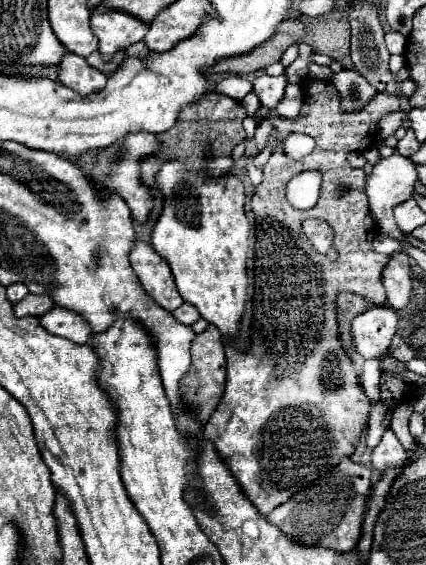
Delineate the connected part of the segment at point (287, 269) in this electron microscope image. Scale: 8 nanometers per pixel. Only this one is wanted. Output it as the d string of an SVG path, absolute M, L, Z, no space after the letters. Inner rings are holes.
M306 79L302 81L304 99L310 99L310 109L306 115L298 115L296 119L286 119L270 113L262 113L262 107L256 111L256 123L264 119L272 119L272 127L278 131L278 141L284 141L288 133L300 131L308 133L316 141L316 149L300 159L288 159L282 149L278 147L264 167L262 185L256 189L250 205L256 215L256 269L254 269L254 323L252 323L252 345L248 353L236 351L232 345L226 345L226 389L218 409L204 425L204 439L214 445L222 463L230 469L234 479L238 481L242 493L256 505L256 509L266 515L286 499L290 499L296 491L310 485L322 473L330 471L342 457L350 457L354 447L358 445L360 435L366 429L370 403L360 387L352 361L346 357L344 349L340 347L338 339L338 325L336 325L336 293L350 291L366 301L376 305L383 305L387 299L384 285L382 285L382 269L389 261L389 256L380 255L372 249L372 239L376 235L374 219L370 217L368 201L364 191L366 173L362 169L354 169L348 163L348 153L354 149L368 149L376 143L376 125L378 121L398 111L398 97L388 93L378 93L376 99L362 109L362 113L342 113L338 91L330 81L316 81ZM318 169L324 175L320 199L308 211L298 211L288 205L284 197L286 183L302 173ZM340 185L350 185L350 191L338 195ZM306 217L320 217L330 223L334 229L334 249L338 251L338 261L330 261L326 255L316 251L306 253L306 235L302 233L302 221Z

